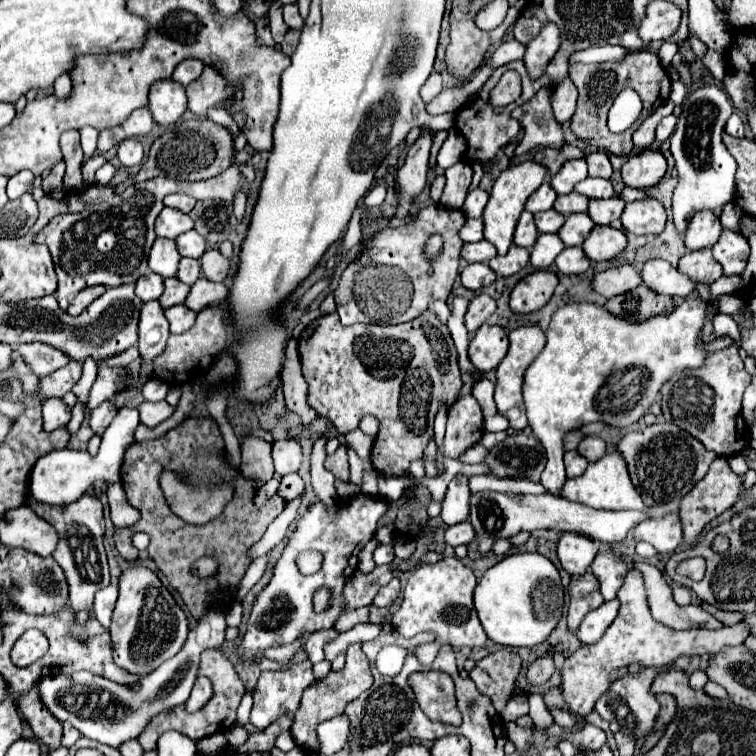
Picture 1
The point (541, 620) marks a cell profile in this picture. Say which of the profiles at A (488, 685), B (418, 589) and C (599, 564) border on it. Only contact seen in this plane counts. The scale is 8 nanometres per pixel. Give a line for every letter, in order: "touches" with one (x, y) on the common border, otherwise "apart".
A: touches (504, 647)
B: touches (477, 614)
C: apart

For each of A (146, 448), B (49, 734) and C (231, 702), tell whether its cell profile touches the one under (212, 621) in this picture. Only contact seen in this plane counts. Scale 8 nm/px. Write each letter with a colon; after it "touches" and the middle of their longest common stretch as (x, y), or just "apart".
A: touches (212, 610)
B: touches (46, 707)
C: touches (157, 714)

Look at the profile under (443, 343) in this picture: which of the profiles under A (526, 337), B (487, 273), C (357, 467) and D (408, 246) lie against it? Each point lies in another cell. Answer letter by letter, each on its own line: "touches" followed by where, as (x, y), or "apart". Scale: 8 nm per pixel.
A: apart
B: apart
C: touches (374, 467)
D: touches (384, 325)

